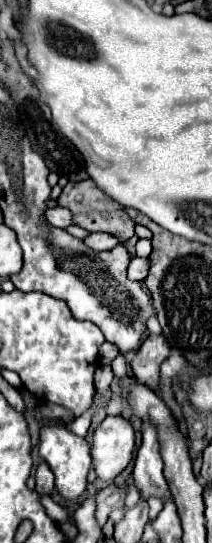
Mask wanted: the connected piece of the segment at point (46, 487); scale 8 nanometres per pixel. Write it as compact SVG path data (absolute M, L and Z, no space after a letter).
M41 462L41 464L37 466L35 480L37 480L37 492L39 492L39 494L49 494L49 492L53 490L53 472L51 472L51 468L47 466L47 462Z

